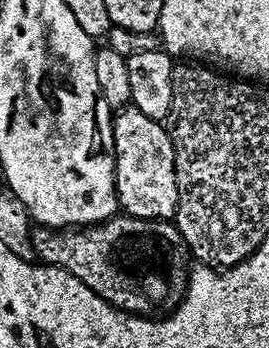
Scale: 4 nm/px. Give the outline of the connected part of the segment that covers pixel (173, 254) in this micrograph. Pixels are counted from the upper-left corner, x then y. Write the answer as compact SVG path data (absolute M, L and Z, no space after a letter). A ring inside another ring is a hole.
M116 216L108 218L106 222L98 222L95 226L82 228L63 229L36 225L31 231L31 252L40 263L59 266L77 276L81 284L93 288L93 292L97 292L97 296L104 298L109 305L126 310L128 314L159 316L174 311L187 288L189 262L185 257L183 238L171 220Z

